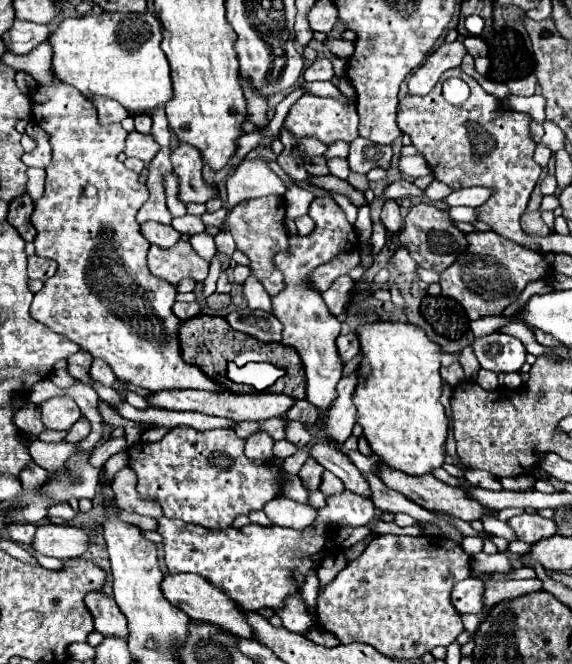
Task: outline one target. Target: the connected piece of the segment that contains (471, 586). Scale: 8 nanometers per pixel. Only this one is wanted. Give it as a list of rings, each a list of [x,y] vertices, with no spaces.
[[[467,578],[455,584],[451,592],[451,602],[459,614],[483,612],[483,582],[479,578]]]

